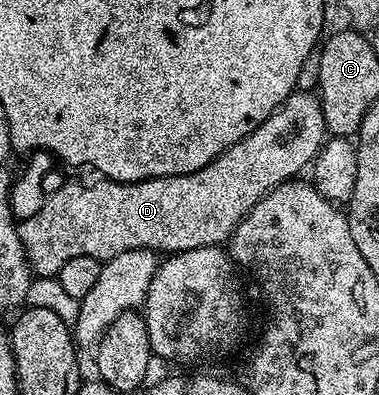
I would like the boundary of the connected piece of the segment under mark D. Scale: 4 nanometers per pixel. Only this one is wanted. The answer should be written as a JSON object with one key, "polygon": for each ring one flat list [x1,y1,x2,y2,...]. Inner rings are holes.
{"polygon":[[296,90,280,107,270,115,253,133,237,141,225,153,221,153,209,165,188,175,170,175,156,179,142,179,136,183,118,183,112,179,100,178,99,183,67,183,48,194,41,209,33,217,18,224,19,236,27,254,31,270,39,277,58,276,61,265,73,257,93,257,106,261,129,249,149,249,156,253,174,253,217,247,226,244,237,229,237,225,264,199,274,187,294,180,298,171,312,166,315,155,328,134,323,116,323,105,318,94]]}

